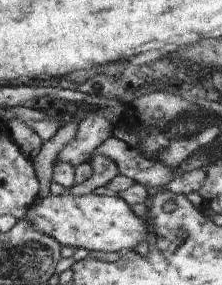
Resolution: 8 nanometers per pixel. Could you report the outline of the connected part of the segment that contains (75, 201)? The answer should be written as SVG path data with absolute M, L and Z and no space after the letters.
M67 190L59 195L40 196L30 207L26 219L30 219L40 231L51 234L64 246L96 250L100 253L120 253L126 249L136 249L148 239L148 222L144 223L144 219L136 215L132 206L126 199L117 195L76 195L73 190Z

